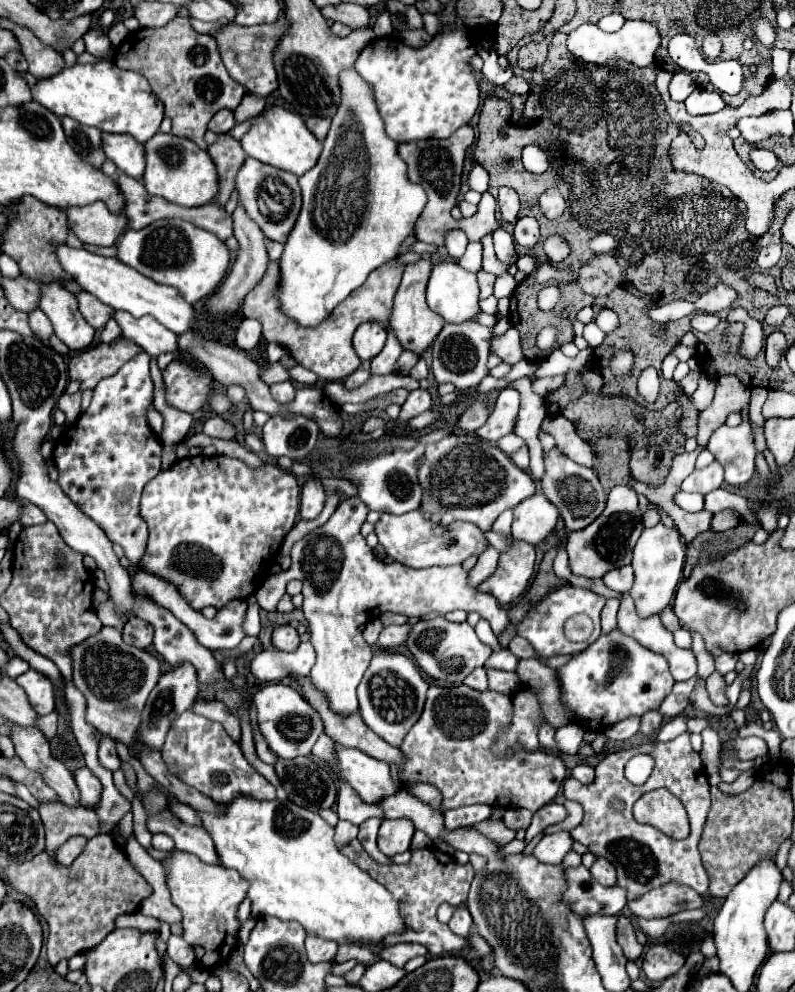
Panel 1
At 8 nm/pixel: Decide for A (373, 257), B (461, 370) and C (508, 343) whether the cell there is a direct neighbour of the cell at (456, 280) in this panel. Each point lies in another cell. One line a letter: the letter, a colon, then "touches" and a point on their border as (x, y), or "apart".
A: apart
B: touches (459, 322)
C: apart

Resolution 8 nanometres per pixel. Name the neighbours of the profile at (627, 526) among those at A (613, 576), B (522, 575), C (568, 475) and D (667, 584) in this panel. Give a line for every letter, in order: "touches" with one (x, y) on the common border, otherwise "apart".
A: touches (615, 568)
B: apart
C: touches (594, 520)
D: touches (635, 545)

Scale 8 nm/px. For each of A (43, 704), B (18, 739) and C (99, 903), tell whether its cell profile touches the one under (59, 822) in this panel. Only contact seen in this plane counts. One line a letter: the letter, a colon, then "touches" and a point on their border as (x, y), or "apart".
A: apart
B: touches (67, 805)
C: touches (49, 857)

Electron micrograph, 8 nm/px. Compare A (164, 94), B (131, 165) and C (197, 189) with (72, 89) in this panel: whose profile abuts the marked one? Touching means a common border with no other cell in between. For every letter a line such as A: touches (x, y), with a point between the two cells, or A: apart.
A: touches (147, 82)
B: touches (123, 133)
C: touches (151, 137)

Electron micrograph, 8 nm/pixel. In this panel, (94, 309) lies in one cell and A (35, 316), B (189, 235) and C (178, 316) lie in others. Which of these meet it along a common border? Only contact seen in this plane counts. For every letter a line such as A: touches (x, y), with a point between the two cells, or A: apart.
A: apart
B: apart
C: touches (98, 299)

